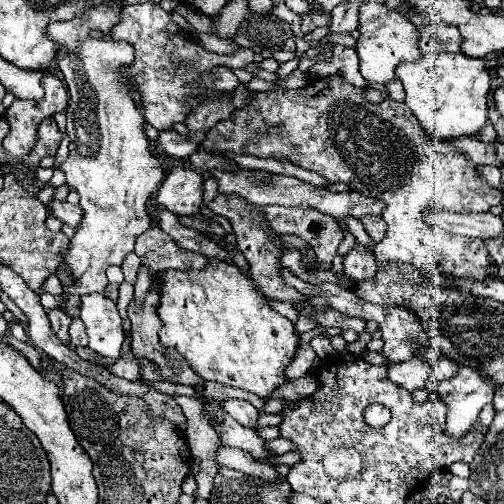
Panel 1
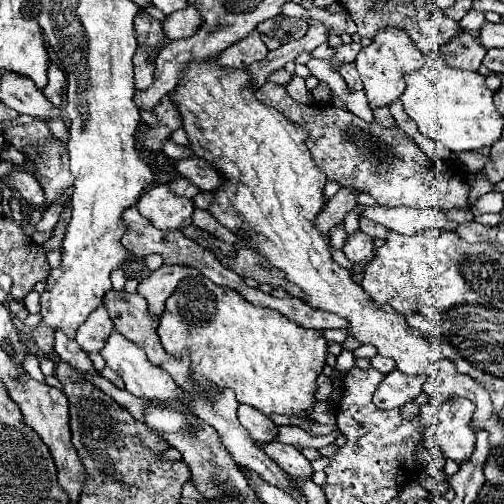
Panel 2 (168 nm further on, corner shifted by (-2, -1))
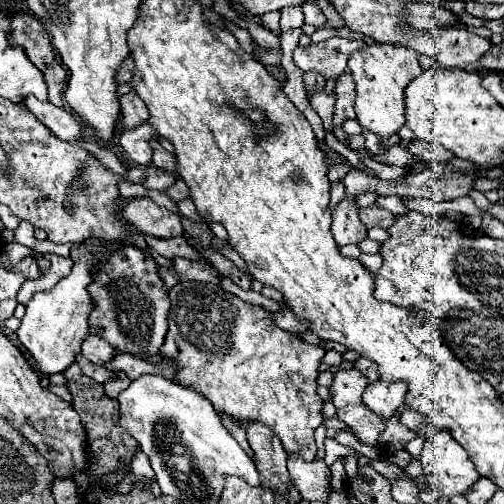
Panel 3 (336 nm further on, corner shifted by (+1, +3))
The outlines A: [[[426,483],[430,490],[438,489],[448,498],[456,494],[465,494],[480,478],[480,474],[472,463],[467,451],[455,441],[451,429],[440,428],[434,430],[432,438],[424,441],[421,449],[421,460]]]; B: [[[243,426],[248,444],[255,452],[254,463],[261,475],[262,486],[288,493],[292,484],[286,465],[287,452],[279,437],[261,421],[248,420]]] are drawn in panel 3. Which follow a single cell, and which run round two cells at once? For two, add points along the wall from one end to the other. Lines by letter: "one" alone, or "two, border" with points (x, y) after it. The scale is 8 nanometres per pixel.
A: one
B: one

